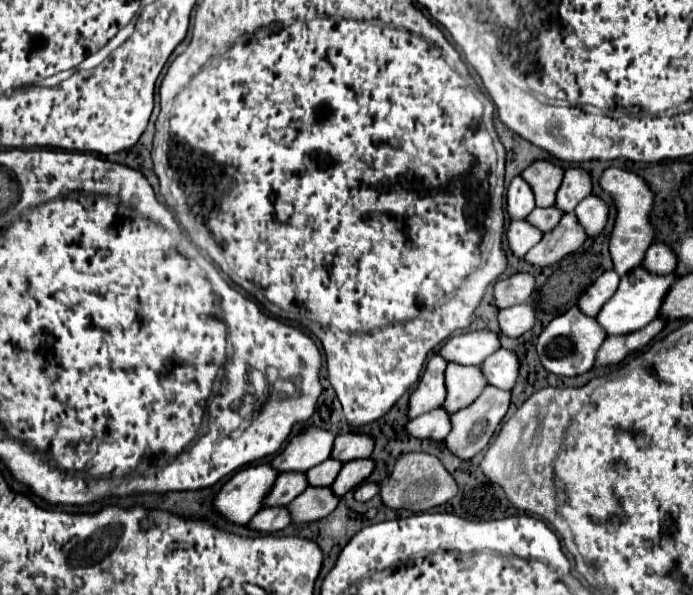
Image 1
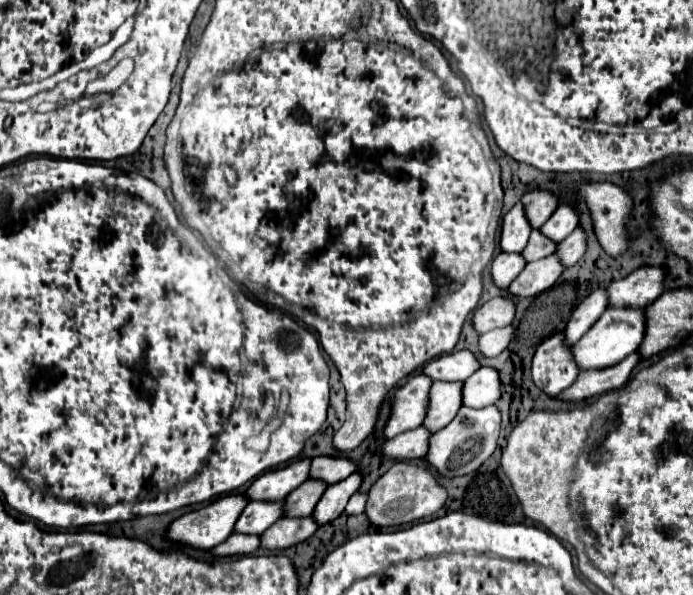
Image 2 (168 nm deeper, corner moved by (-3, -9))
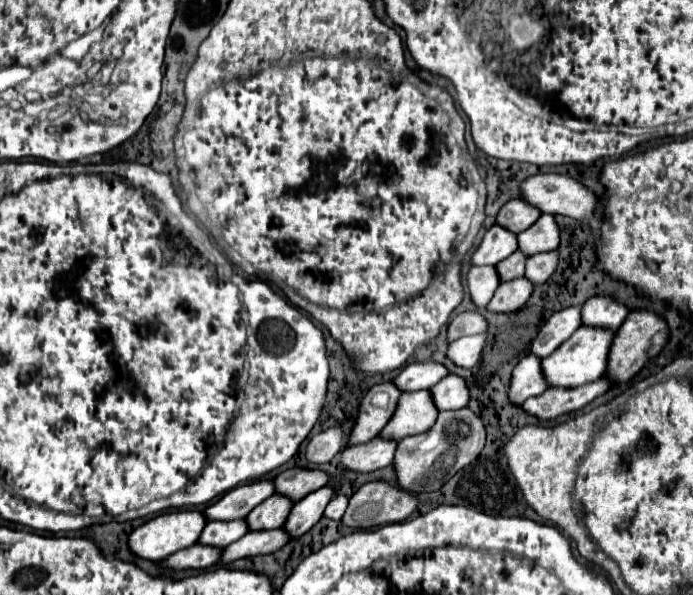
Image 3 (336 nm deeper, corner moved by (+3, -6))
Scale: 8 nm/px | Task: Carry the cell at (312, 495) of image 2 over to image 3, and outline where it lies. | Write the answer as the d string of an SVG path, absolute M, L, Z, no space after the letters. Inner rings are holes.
M272 494L266 502L258 504L246 520L250 520L250 530L268 530L268 528L282 528L288 520L288 514L294 506L294 500L290 500L284 494Z

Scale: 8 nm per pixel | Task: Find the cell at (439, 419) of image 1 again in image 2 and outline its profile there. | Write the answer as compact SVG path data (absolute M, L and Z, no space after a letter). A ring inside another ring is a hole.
M426 427L404 431L404 433L396 435L394 439L388 439L382 445L380 453L384 459L392 459L392 461L420 459L428 451L428 437L430 437L430 431Z

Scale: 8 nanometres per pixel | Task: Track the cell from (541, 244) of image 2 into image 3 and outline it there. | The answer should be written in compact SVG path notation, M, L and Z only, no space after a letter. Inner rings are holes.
M516 250L514 254L510 254L502 262L498 262L496 266L498 266L498 274L500 274L502 282L508 282L512 278L522 276L524 268L526 268L526 260L528 260L528 256L522 250Z

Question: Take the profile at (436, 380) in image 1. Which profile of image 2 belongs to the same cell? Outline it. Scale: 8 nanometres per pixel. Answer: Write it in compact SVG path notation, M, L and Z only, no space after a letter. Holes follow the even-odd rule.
M416 375L396 389L390 405L390 417L384 425L384 439L392 439L398 433L404 433L422 425L428 409L430 385L432 381L426 375Z

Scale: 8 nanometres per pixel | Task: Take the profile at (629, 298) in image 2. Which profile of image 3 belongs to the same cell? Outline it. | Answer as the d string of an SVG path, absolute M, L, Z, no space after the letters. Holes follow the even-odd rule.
M596 294L588 298L582 306L582 324L618 328L628 316L628 306L618 302L608 294Z

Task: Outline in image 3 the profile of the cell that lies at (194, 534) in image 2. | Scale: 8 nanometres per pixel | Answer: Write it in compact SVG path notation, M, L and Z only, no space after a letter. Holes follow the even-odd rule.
M202 510L166 512L166 514L160 514L156 518L148 520L140 528L136 528L130 534L128 546L140 558L146 558L146 560L162 560L162 558L168 558L170 554L174 554L174 552L178 552L182 548L188 548L188 546L198 544L200 534L202 534L202 530L204 530L206 524L208 524L208 520L206 520L206 516L204 516Z

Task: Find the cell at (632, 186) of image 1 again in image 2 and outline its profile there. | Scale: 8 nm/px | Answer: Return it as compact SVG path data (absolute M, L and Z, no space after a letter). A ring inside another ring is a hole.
M584 183L578 187L578 195L590 211L602 249L612 257L622 255L628 247L626 221L632 211L630 195L614 183Z

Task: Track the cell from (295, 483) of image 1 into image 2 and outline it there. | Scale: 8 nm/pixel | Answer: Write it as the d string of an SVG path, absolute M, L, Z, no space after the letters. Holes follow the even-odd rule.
M252 501L244 507L244 513L238 517L234 533L260 535L280 517L282 517L282 501L274 501L274 503Z

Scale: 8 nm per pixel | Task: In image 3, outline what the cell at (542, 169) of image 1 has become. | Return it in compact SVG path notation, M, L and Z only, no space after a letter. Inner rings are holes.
M518 198L518 200L510 200L510 202L506 202L506 206L502 206L496 222L518 234L518 232L526 230L530 224L534 224L540 218L540 214L542 212L538 208L534 208L532 204L528 204L522 198Z

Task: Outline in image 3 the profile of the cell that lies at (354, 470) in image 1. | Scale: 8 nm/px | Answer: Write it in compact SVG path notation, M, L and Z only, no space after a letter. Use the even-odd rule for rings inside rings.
M324 486L314 494L308 494L306 498L298 500L284 526L286 530L290 530L290 536L300 538L302 534L306 534L324 516L324 508L334 496L336 496L336 490L330 486Z

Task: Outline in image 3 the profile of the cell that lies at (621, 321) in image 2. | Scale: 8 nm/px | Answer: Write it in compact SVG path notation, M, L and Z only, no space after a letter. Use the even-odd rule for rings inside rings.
M580 326L570 340L566 340L554 354L542 360L542 370L548 376L550 386L566 386L566 388L576 388L586 382L592 382L594 378L600 378L602 372L608 368L608 354L610 346L614 342L616 330L610 328L598 328L598 326Z

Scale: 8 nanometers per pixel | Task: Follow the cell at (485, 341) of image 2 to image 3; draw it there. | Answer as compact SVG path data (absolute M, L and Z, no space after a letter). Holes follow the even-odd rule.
M482 332L482 334L474 334L474 336L464 336L464 338L458 338L450 344L448 348L448 356L454 364L462 366L462 368L474 368L478 362L480 362L480 356L482 356L482 350L486 346L486 338L488 334Z

